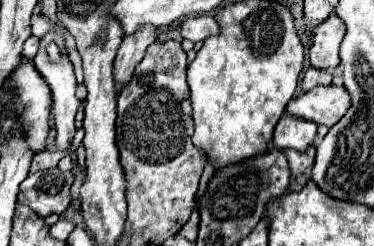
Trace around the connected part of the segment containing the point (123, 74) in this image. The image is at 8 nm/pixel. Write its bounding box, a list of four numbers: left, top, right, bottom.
[113,26,157,86]

